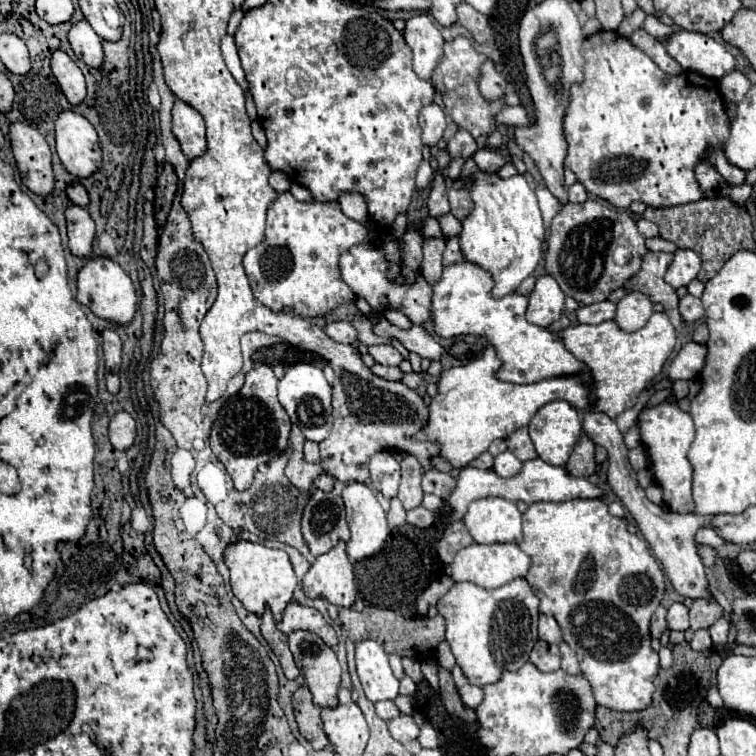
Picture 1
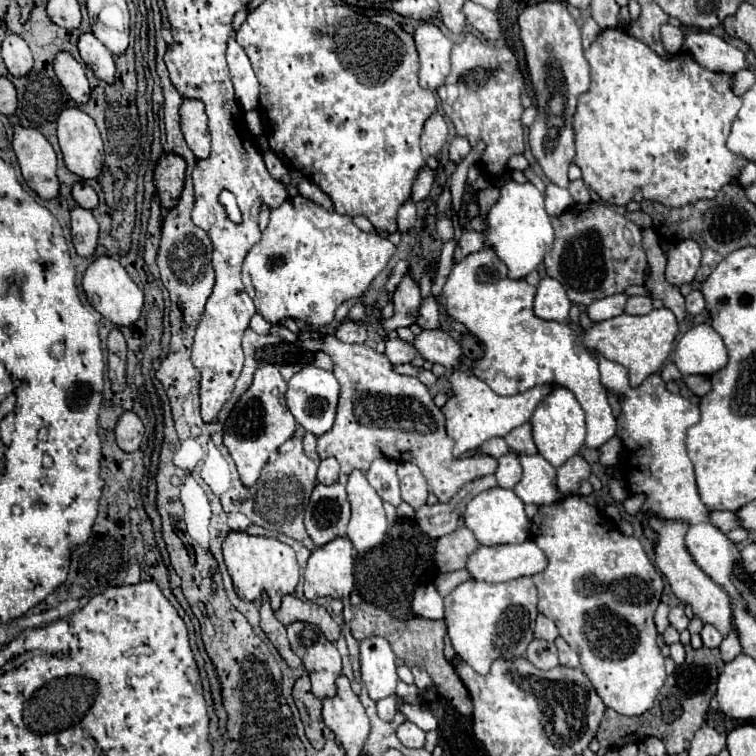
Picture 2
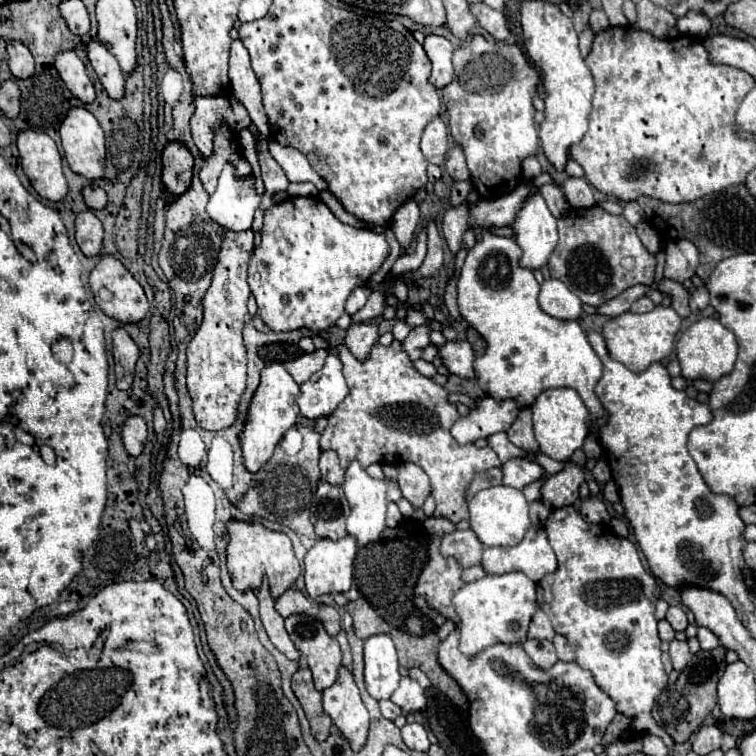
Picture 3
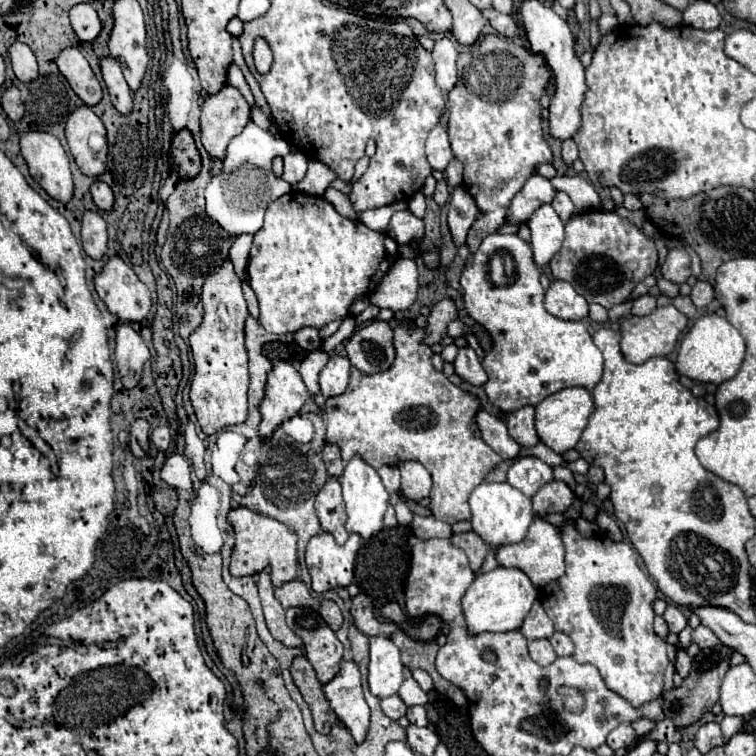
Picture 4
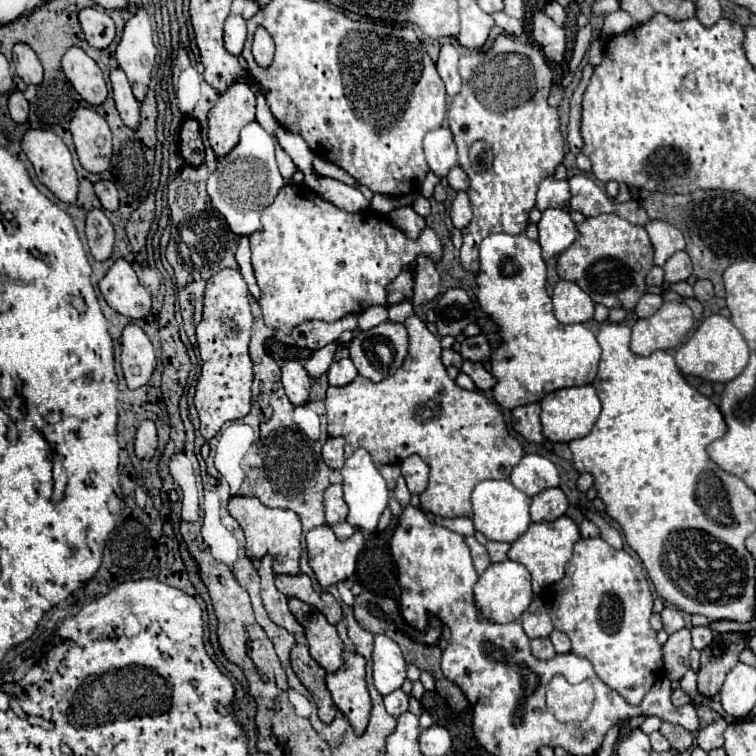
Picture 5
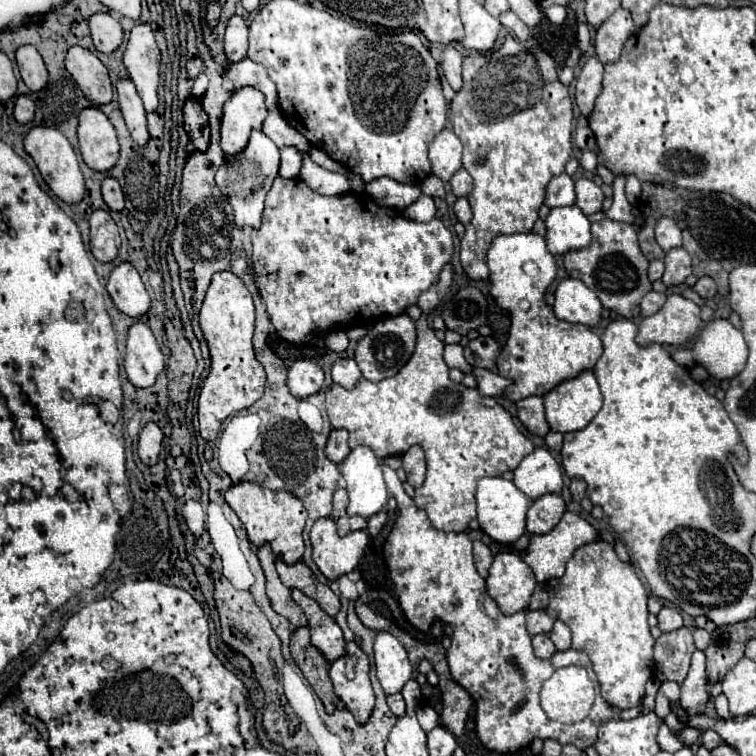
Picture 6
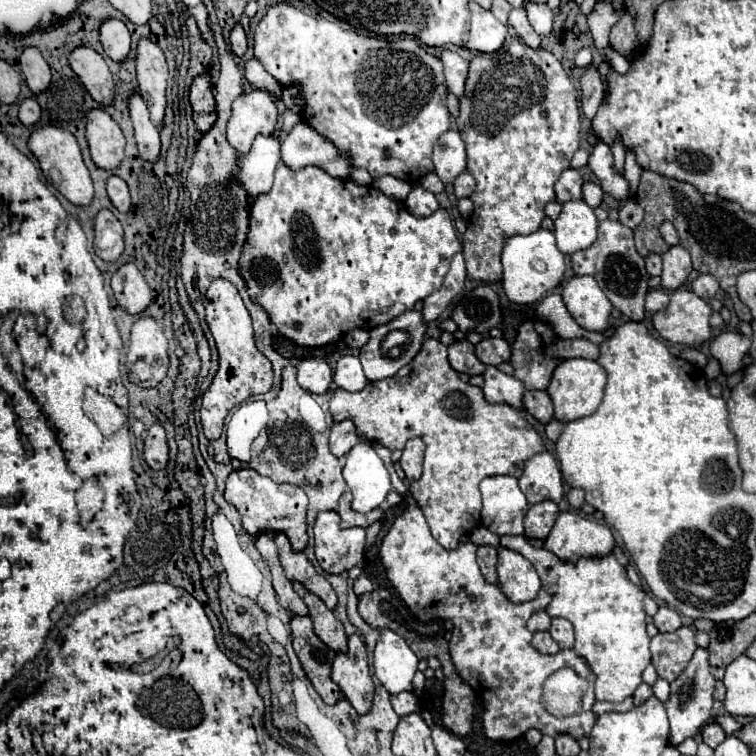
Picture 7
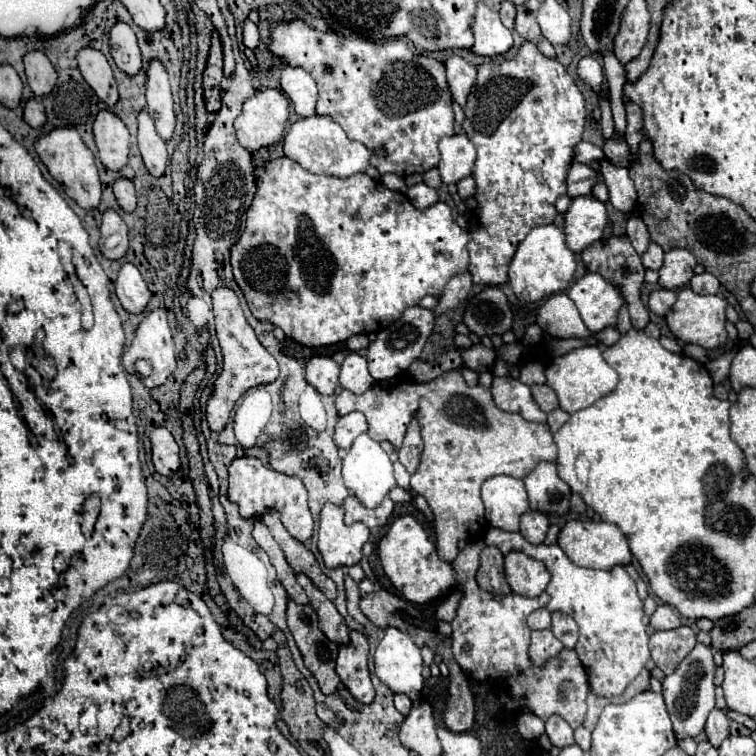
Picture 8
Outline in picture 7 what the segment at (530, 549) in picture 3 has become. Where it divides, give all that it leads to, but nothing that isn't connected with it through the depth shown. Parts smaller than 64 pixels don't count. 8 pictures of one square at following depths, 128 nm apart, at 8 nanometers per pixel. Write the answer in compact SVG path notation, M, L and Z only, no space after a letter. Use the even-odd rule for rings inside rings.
M562 512L544 540L544 548L560 560L576 562L580 556L606 556L614 548L612 532L576 512Z

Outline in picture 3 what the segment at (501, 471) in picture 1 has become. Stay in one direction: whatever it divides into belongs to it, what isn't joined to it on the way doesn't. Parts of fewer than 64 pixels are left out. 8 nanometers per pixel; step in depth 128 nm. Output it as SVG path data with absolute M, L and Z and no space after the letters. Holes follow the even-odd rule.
M510 458L508 462L502 464L502 472L504 472L504 480L502 480L504 486L522 490L526 484L530 484L538 478L540 468L538 468L538 464L528 462L524 458Z

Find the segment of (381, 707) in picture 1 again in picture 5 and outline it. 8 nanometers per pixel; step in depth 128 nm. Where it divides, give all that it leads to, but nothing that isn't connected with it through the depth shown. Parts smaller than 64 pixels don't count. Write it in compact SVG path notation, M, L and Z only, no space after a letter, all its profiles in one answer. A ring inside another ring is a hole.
M394 690L392 694L384 696L384 706L390 716L398 718L400 714L404 714L408 710L408 696L404 694L404 690Z

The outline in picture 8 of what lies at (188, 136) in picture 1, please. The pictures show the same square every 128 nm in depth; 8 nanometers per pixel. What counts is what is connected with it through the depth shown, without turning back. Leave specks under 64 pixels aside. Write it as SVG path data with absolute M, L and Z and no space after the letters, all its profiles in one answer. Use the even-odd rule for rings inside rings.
M264 88L260 92L256 92L252 98L248 98L242 106L240 116L234 120L234 130L236 130L236 138L238 142L250 150L256 152L262 146L270 146L274 142L278 142L284 134L286 122L288 122L288 98L286 94L272 90L272 88Z

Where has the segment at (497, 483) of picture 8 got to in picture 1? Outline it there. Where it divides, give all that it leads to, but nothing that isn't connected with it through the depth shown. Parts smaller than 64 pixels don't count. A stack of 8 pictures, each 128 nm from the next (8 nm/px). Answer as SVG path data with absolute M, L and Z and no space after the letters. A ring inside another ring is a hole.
M482 498L470 504L464 524L478 544L522 542L520 512L514 502L504 498Z

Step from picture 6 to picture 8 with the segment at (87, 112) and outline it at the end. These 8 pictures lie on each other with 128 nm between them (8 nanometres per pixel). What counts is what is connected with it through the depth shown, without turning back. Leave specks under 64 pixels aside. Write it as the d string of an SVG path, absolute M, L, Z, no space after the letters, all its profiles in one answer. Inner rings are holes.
M100 110L94 120L94 142L106 168L120 170L128 162L130 134L124 122L108 110Z

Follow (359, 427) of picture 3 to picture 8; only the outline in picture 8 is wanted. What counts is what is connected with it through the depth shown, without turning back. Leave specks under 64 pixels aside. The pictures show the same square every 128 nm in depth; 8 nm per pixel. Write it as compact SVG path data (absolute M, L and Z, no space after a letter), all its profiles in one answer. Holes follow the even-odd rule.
M460 370L444 372L442 376L420 384L410 378L410 374L396 376L392 380L374 382L370 390L364 394L354 394L350 390L342 390L336 396L336 410L340 416L350 414L354 410L362 412L368 420L368 436L376 442L388 440L394 448L402 446L404 434L412 418L418 418L422 428L422 440L424 440L424 452L418 466L418 472L410 480L410 488L424 496L434 512L434 534L436 534L436 548L442 560L452 562L458 554L458 542L474 542L482 540L488 526L484 520L484 506L480 502L480 486L484 480L496 476L496 474L508 474L512 478L524 478L534 470L534 466L540 460L556 460L556 446L552 440L552 434L548 426L528 422L520 414L510 414L504 410L498 410L490 398L490 390L476 384L470 386L464 382Z

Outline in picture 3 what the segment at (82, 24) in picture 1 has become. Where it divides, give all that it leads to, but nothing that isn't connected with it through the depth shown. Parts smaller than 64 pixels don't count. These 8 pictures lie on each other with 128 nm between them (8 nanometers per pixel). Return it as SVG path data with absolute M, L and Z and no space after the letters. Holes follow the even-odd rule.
M90 40L86 46L86 56L98 74L98 80L106 88L110 98L122 98L124 94L124 74L116 62L116 58L98 42Z

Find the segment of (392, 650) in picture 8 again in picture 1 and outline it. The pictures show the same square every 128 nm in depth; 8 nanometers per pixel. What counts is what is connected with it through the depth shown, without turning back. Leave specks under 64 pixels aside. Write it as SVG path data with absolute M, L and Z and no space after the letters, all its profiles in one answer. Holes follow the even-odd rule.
M374 640L356 644L356 668L362 690L370 702L394 700L398 696L400 682L394 676L384 648Z

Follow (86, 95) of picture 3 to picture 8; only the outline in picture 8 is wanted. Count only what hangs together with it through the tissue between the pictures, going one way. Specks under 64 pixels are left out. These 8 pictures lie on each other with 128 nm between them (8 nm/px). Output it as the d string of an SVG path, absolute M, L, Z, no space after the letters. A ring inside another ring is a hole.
M80 50L76 56L78 70L82 72L84 80L90 84L90 88L96 92L96 96L108 104L114 106L118 102L118 90L116 80L112 76L112 68L106 60L106 56L98 50Z

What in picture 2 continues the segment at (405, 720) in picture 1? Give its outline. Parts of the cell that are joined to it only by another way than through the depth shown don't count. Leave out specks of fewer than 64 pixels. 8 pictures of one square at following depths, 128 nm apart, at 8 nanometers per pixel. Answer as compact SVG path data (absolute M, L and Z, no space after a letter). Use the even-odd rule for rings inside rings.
M404 722L404 724L400 724L398 728L396 728L396 736L398 736L398 740L404 744L404 746L408 746L408 748L422 748L424 746L424 736L426 736L426 732L424 730L420 730L416 724L412 724L412 722Z

